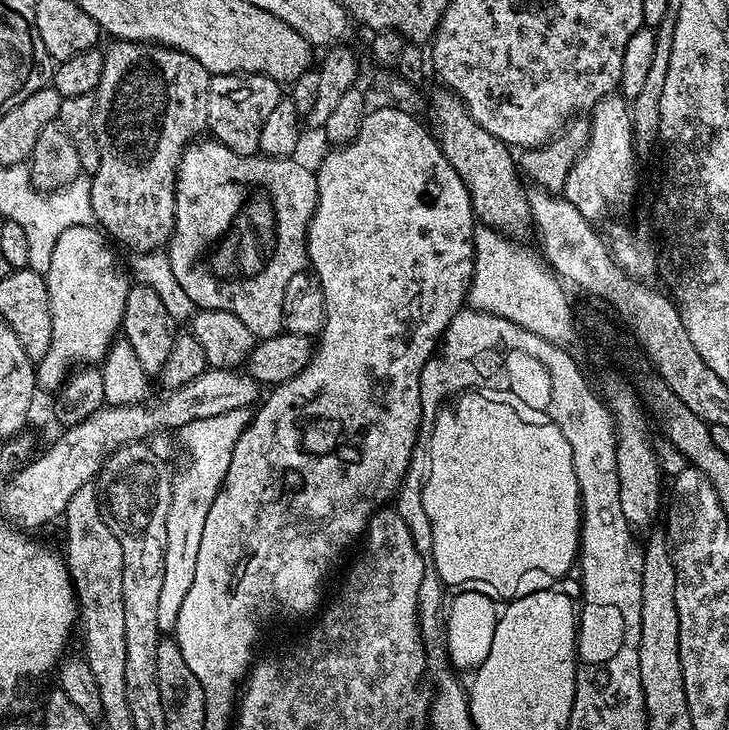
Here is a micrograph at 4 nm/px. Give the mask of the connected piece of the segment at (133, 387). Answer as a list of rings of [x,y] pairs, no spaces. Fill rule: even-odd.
[[[92,224],[72,226],[64,230],[55,242],[53,257],[50,258],[50,270],[45,273],[47,292],[50,294],[51,342],[44,359],[37,361],[36,383],[41,389],[46,388],[49,392],[55,391],[67,379],[70,367],[97,363],[96,360],[108,350],[104,356],[104,364],[102,363],[105,405],[143,404],[149,399],[150,377],[146,374],[146,370],[142,370],[142,365],[139,364],[128,340],[117,338],[110,345],[123,325],[126,295],[132,285],[127,271],[120,269],[120,262],[111,246],[114,247],[109,237],[99,227]]]

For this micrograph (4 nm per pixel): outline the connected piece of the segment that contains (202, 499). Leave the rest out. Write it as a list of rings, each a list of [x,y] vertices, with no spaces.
[[[252,408],[226,410],[224,414],[214,414],[212,418],[198,418],[194,422],[186,422],[186,426],[178,429],[180,444],[184,447],[184,469],[180,473],[177,471],[172,481],[170,514],[166,518],[166,554],[162,570],[162,591],[158,597],[158,626],[161,633],[171,633],[176,627],[182,598],[186,598],[186,593],[194,583],[194,562],[198,558],[198,545],[202,542],[202,526],[206,526],[206,514],[210,514],[210,506],[214,506],[214,498],[226,478],[234,446],[246,430],[246,426],[252,421],[253,415]]]

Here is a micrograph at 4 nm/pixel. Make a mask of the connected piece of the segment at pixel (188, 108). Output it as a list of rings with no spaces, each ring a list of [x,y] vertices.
[[[116,40],[104,52],[102,78],[95,90],[94,134],[100,151],[98,170],[91,173],[90,202],[95,223],[113,241],[121,240],[133,253],[163,249],[174,230],[176,169],[180,155],[208,128],[206,102],[210,74],[202,62],[165,44]]]

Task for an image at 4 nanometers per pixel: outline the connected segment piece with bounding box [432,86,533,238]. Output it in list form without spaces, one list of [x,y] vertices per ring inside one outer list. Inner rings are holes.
[[[443,86],[437,89],[432,96],[432,120],[436,123],[434,135],[450,166],[454,166],[470,194],[475,219],[483,227],[492,228],[509,238],[522,238],[520,236],[527,232],[529,235],[533,231],[532,211],[528,201],[530,192],[524,189],[525,181],[513,149],[494,138],[494,134],[482,130],[459,96]]]

